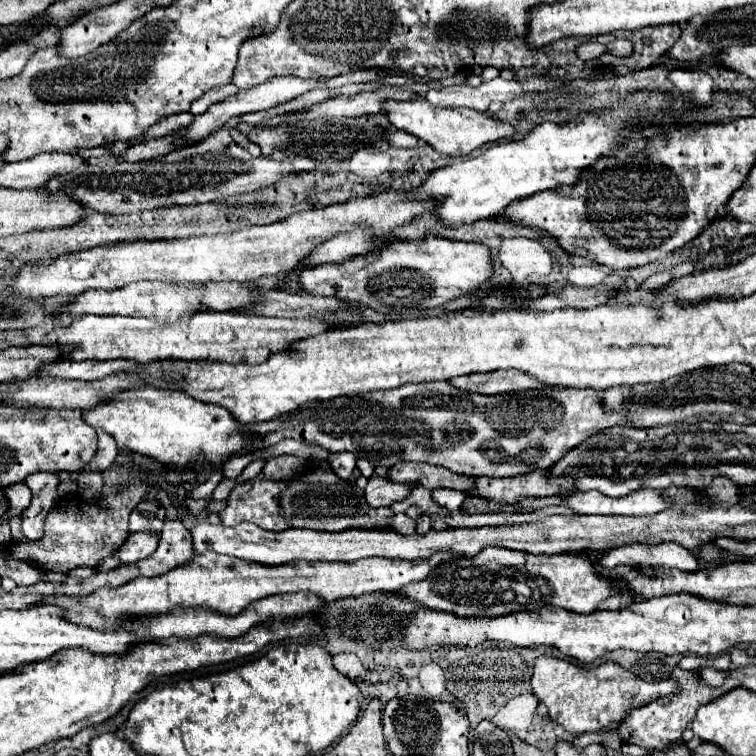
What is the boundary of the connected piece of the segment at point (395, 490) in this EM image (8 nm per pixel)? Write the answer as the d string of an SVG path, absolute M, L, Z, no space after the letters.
M371 477L363 495L367 505L371 507L387 507L395 501L403 501L409 491L413 489L413 485L401 485L389 479L381 479L381 477Z

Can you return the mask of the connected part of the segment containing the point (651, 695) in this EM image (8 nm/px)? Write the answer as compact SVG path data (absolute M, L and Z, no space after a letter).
M543 655L543 661L535 661L531 691L539 699L539 703L547 707L547 715L551 721L559 723L567 733L581 735L611 729L613 721L621 723L631 709L643 707L657 697L673 695L679 691L679 685L671 679L647 683L611 661L593 669L583 669L569 661Z

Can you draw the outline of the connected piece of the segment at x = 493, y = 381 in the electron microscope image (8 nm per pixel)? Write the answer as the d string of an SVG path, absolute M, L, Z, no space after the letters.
M505 369L505 371L489 371L489 373L471 373L471 375L461 375L451 379L451 383L463 391L473 391L473 393L483 393L483 395L495 395L495 393L511 393L511 391L527 391L527 389L539 389L547 387L541 385L535 377L515 371L515 369Z

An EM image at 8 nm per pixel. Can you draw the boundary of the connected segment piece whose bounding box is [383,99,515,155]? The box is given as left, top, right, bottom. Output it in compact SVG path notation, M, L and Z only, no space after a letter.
M423 99L387 101L383 105L383 111L393 127L403 129L403 131L423 139L433 149L437 149L439 153L447 153L447 155L467 155L485 143L491 143L491 141L497 141L503 137L511 137L515 133L515 127L511 127L509 123L501 123L501 121L489 117L487 113L479 113L479 111L465 109L465 107L463 109L435 107Z

